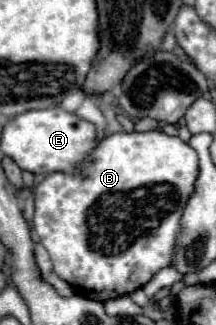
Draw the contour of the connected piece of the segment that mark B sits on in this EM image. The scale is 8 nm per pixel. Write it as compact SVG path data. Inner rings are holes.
M148 131L148 133L114 133L104 137L102 141L98 141L98 145L92 149L92 153L82 161L82 165L74 171L74 173L50 173L46 175L34 189L34 201L36 201L36 211L34 211L34 229L40 237L40 243L46 247L46 251L50 253L52 265L54 265L54 273L68 281L74 291L78 293L104 293L104 291L114 291L114 295L126 295L130 291L140 289L142 285L146 285L152 275L164 267L170 265L172 259L172 249L174 249L174 241L180 229L180 217L184 211L184 205L194 189L194 181L198 177L198 155L196 151L188 145L182 143L178 137L170 137L166 133L160 131Z

